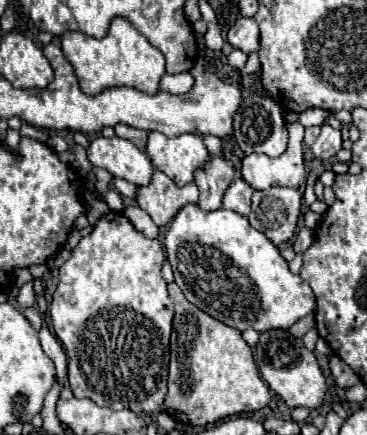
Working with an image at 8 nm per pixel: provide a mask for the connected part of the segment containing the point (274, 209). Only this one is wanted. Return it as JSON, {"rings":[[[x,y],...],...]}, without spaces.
{"rings":[[[275,186],[269,190],[255,190],[249,222],[279,246],[293,238],[299,214],[301,194],[295,188]]]}

